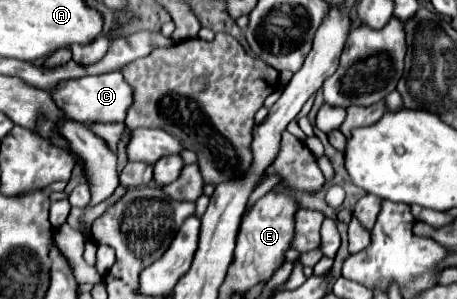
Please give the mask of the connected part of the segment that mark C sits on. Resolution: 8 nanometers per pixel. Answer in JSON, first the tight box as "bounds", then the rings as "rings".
{"bounds":[52,72,134,124],"rings":[[[108,72],[100,76],[84,76],[78,80],[68,80],[52,90],[52,98],[60,110],[64,110],[72,120],[78,122],[102,122],[102,124],[124,124],[128,108],[134,102],[134,90],[126,84],[122,72]]]}

